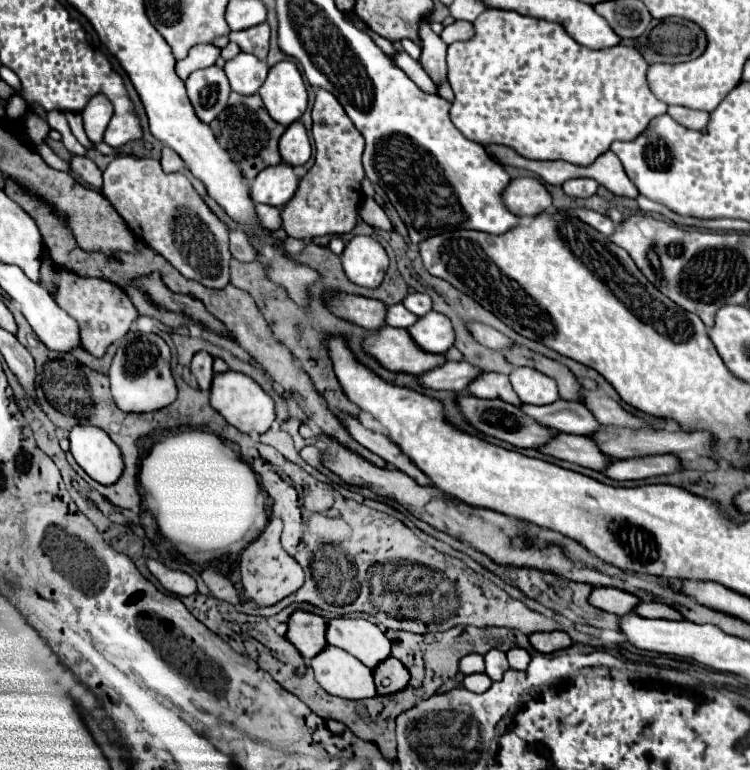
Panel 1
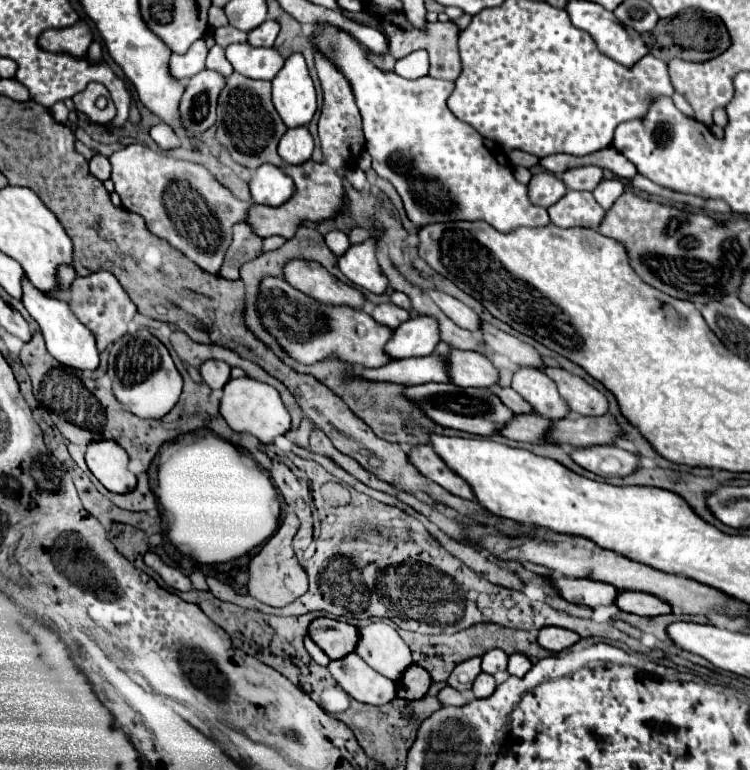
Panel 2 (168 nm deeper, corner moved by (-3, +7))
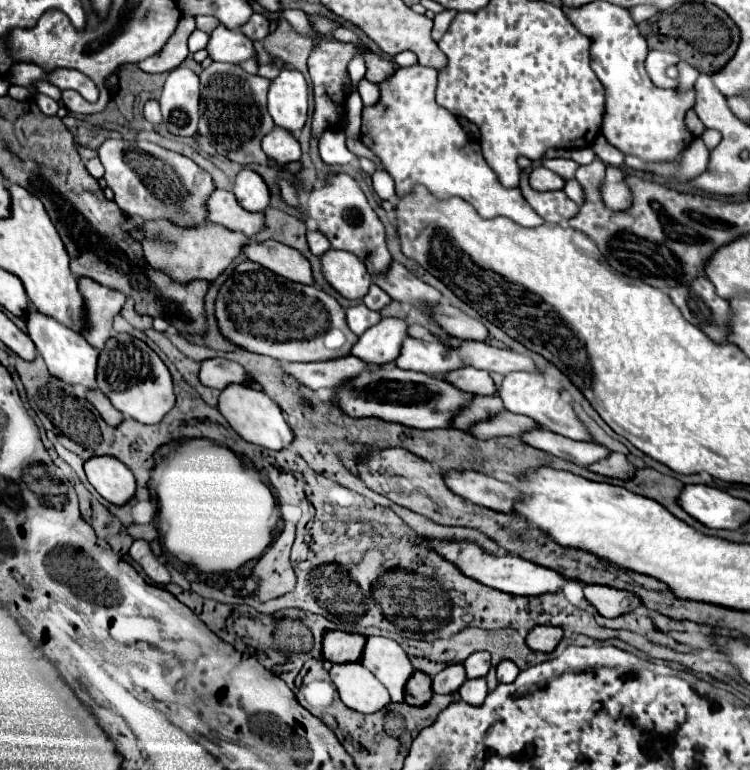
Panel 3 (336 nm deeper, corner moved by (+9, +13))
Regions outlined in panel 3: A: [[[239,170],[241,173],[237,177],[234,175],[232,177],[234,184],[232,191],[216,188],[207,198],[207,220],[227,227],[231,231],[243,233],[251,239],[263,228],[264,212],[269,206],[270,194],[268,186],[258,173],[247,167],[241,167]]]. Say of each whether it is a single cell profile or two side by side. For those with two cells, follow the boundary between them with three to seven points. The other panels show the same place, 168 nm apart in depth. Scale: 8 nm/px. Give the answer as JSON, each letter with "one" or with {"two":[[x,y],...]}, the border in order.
{"A":{"two":[[232,191],[236,202],[241,207],[251,212],[263,212]]}}

